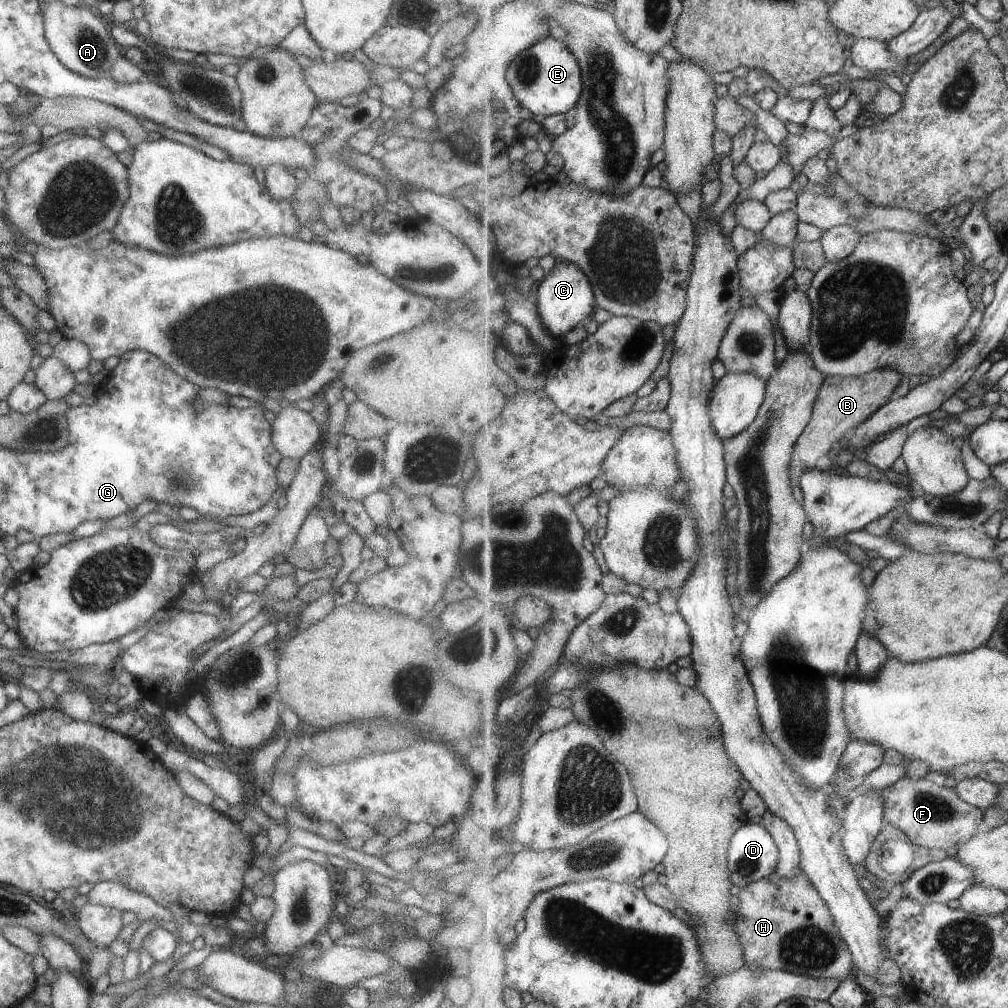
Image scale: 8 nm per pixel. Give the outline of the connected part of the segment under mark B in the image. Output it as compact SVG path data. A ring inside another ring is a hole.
M884 368L854 377L826 377L814 406L811 422L799 437L794 448L791 472L797 484L806 470L821 466L827 454L837 447L837 441L847 438L851 429L870 419L877 410L896 396L895 390L904 375L895 369Z

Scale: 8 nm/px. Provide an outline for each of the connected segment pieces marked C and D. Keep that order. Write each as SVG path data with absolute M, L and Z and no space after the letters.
M556 261L544 279L534 286L534 291L541 318L550 333L557 338L589 320L598 306L591 279L578 264L569 261Z
M747 822L733 835L728 862L738 888L776 872L780 850L773 835L760 824Z

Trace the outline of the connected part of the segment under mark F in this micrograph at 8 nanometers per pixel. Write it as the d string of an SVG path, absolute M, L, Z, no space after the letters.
M901 777L882 789L880 795L884 799L886 822L904 830L916 846L948 851L979 833L984 821L983 809L965 802L957 789L945 787L931 777L918 780Z

